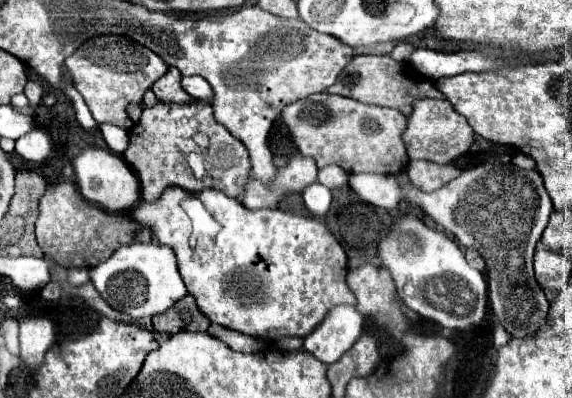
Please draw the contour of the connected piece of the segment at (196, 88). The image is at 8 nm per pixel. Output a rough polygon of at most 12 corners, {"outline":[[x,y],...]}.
{"outline":[[200,75],[182,77],[182,87],[194,99],[210,101],[214,91]]}

